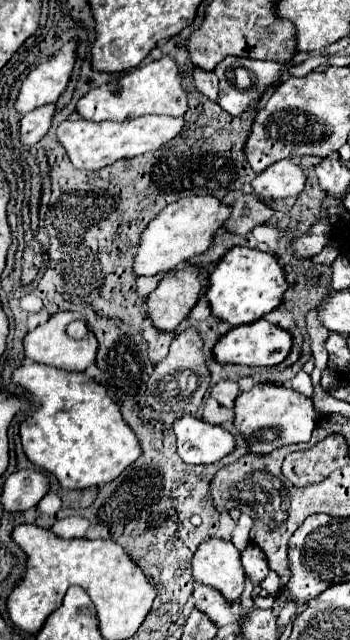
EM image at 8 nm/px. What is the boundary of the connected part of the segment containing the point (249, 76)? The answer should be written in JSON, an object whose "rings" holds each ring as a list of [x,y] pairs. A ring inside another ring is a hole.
{"rings":[[[318,55],[318,57],[308,57],[302,65],[298,67],[292,67],[292,69],[286,69],[274,61],[260,61],[260,59],[246,59],[246,57],[224,57],[214,73],[216,77],[220,79],[220,93],[218,93],[218,105],[222,109],[226,109],[230,115],[242,115],[246,111],[246,107],[256,99],[256,97],[262,97],[264,91],[272,85],[278,85],[282,81],[286,81],[290,75],[296,75],[296,77],[302,77],[306,73],[310,73],[312,69],[318,69],[320,65],[326,63],[326,57]]]}

